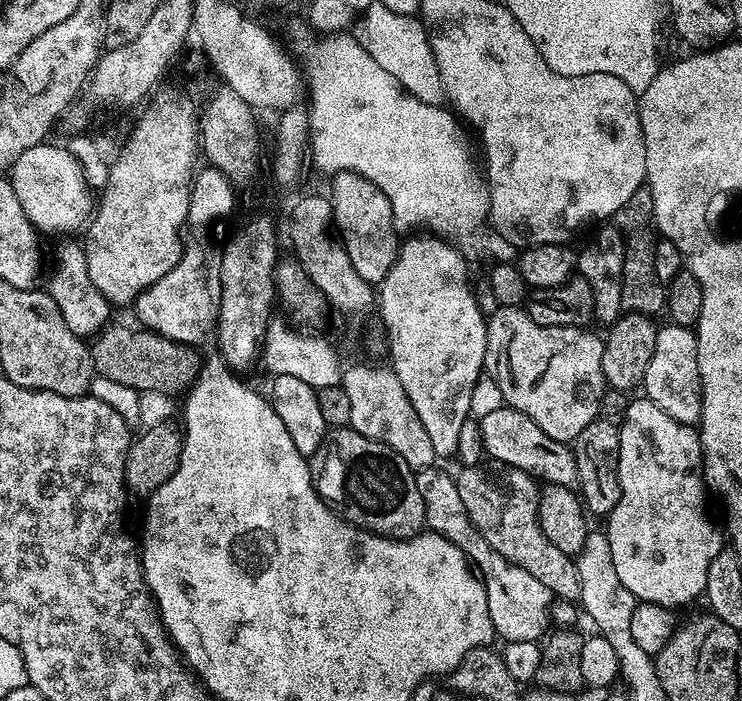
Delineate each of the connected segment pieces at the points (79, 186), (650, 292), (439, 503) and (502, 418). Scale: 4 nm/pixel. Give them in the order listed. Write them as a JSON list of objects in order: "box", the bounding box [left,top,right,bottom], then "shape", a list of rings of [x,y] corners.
[{"box":[8,142,96,234],"shape":[[[45,142],[20,155],[11,166],[8,181],[14,186],[14,194],[28,221],[39,233],[68,234],[78,229],[81,231],[94,212],[96,202],[93,189],[76,156],[67,147],[50,145]]]},{"box":[614,186,668,317],"shape":[[[647,186],[636,191],[634,198],[622,206],[614,217],[614,225],[624,236],[625,256],[622,262],[621,290],[624,312],[641,312],[644,316],[655,317],[656,312],[663,313],[668,303],[668,289],[665,281],[654,274],[654,250],[658,233],[654,227],[652,215],[654,202],[652,191]]]},{"box":[416,466,550,643],"shape":[[[440,466],[421,468],[416,472],[416,481],[418,482],[418,494],[422,494],[424,503],[425,525],[442,538],[454,542],[454,546],[462,549],[465,556],[474,565],[475,571],[482,577],[486,590],[486,602],[490,606],[490,622],[494,626],[496,636],[499,639],[502,638],[501,641],[510,643],[543,641],[550,628],[550,621],[544,617],[544,591],[548,587],[542,582],[538,582],[538,578],[533,578],[528,571],[522,570],[511,564],[506,558],[502,558],[502,554],[498,554],[498,550],[494,550],[490,546],[490,542],[486,542],[486,538],[482,538],[482,534],[472,525],[472,519],[466,514],[466,506],[460,508],[462,498],[458,494],[456,477],[451,471],[443,472]]]},{"box":[478,406,577,484],"shape":[[[505,406],[479,417],[478,421],[485,453],[496,459],[493,461],[509,468],[521,468],[529,476],[550,484],[577,483],[575,451],[565,441],[550,438],[550,434],[544,433],[538,422],[526,418],[526,414]]]}]

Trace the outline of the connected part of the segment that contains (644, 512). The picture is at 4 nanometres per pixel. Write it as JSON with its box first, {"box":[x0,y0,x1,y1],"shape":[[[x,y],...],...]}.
{"box":[606,398,726,610],"shape":[[[647,398],[639,399],[629,402],[628,409],[624,412],[624,420],[621,419],[619,421],[620,457],[618,458],[618,482],[620,483],[620,497],[618,498],[618,506],[614,506],[614,510],[609,512],[606,517],[606,523],[608,523],[606,533],[610,542],[614,571],[618,574],[618,581],[621,586],[625,587],[630,594],[636,596],[637,601],[646,604],[661,604],[664,608],[676,610],[679,609],[679,604],[688,604],[691,600],[701,599],[704,596],[706,574],[710,570],[710,562],[714,562],[714,558],[718,558],[718,554],[725,547],[726,540],[722,535],[721,529],[719,532],[716,529],[715,522],[708,517],[708,500],[704,497],[704,492],[706,493],[704,448],[700,444],[699,431],[691,424],[683,424],[674,418],[670,418],[670,414],[666,414],[666,410],[659,408],[654,401]]]}

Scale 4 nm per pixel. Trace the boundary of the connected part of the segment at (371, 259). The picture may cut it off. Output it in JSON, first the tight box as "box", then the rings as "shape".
{"box":[328,171,402,285],"shape":[[[352,171],[333,173],[328,190],[334,212],[334,228],[356,272],[369,284],[379,285],[396,262],[402,245],[393,225],[393,207],[382,190],[365,176]]]}

